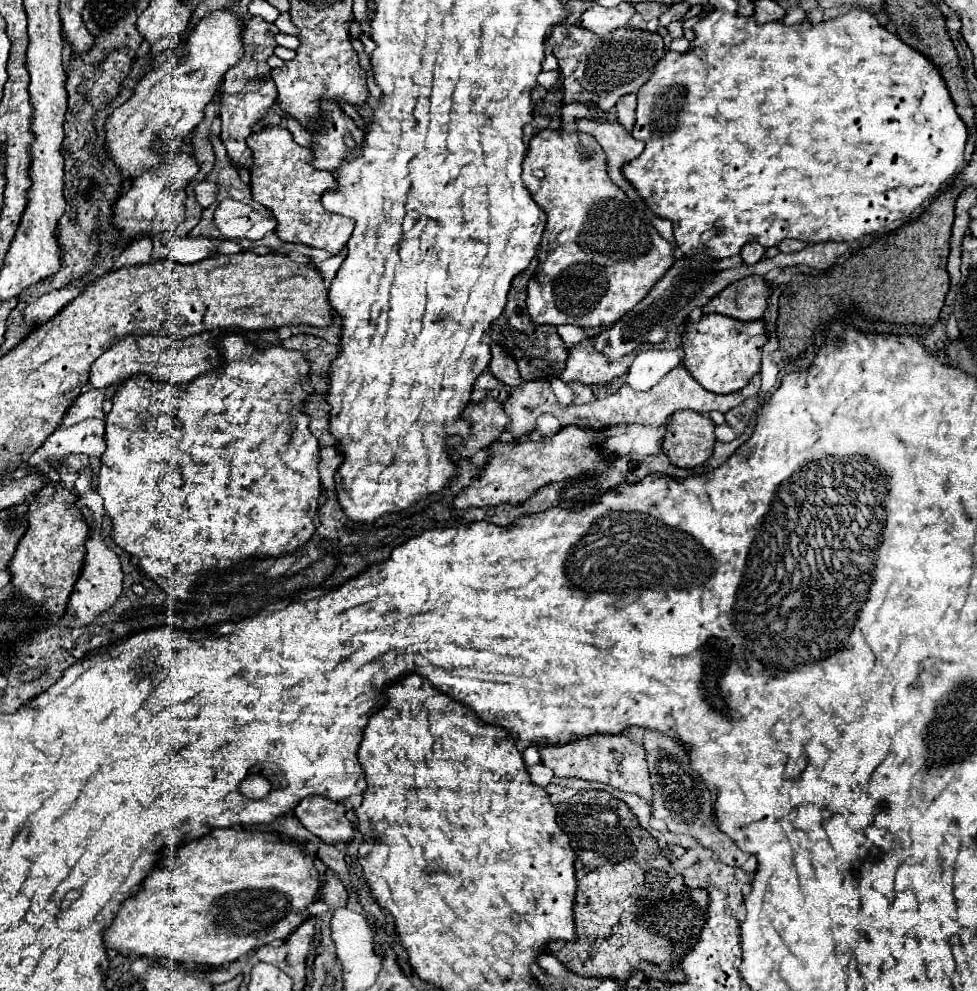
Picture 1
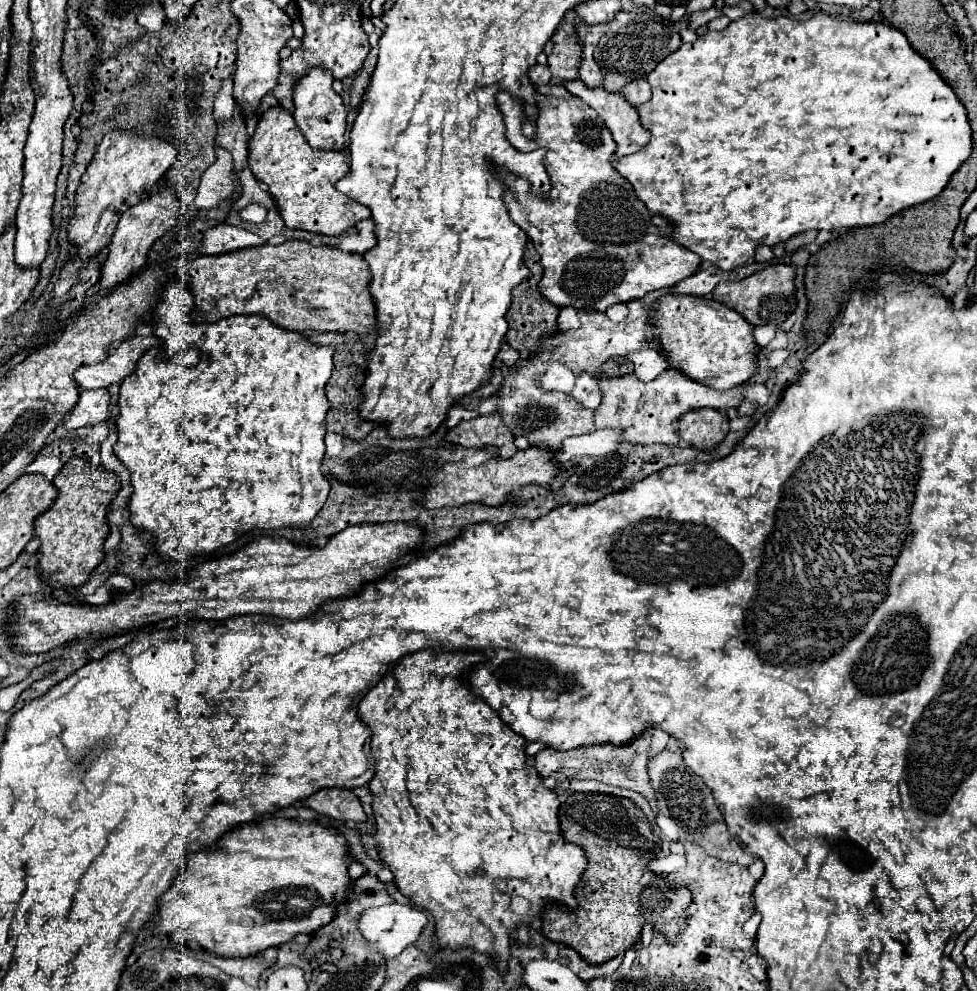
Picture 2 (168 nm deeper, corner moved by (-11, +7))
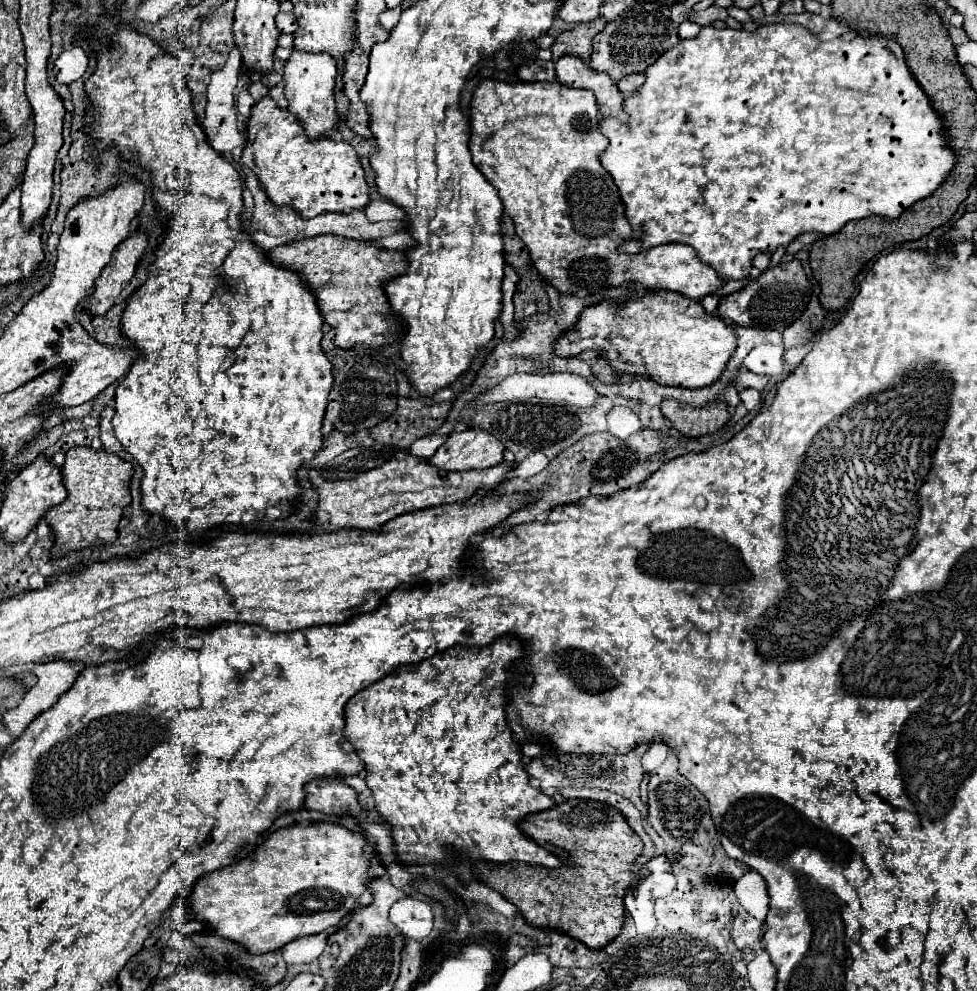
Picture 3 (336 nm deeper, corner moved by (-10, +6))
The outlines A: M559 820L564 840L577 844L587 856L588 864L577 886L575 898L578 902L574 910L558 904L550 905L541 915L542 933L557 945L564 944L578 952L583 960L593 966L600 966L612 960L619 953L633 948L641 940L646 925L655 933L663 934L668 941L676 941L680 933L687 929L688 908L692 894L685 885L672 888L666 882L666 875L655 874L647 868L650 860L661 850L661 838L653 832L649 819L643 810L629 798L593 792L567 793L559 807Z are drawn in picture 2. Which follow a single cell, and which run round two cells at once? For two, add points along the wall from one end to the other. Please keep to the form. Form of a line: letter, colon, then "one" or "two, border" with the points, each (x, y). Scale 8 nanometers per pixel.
A: one

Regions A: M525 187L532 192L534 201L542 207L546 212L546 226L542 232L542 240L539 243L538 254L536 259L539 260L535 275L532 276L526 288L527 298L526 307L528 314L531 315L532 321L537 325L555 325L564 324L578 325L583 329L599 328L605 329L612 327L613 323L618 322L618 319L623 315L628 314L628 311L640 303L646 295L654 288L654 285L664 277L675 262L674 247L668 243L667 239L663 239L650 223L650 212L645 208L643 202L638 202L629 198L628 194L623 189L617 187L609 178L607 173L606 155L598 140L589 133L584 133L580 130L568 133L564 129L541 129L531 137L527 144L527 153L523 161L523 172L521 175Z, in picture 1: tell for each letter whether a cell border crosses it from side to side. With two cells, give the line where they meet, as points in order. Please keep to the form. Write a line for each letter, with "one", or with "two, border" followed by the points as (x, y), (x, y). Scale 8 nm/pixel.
A: one

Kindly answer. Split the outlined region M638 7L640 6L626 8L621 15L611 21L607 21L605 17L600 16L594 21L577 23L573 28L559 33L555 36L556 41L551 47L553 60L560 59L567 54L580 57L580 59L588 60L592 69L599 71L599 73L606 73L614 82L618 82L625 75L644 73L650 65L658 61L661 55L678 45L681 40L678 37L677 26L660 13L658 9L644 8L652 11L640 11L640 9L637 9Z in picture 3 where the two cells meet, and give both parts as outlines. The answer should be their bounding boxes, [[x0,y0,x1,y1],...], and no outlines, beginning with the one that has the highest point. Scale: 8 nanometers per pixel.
[[588,6,681,82],[551,16,607,60]]

